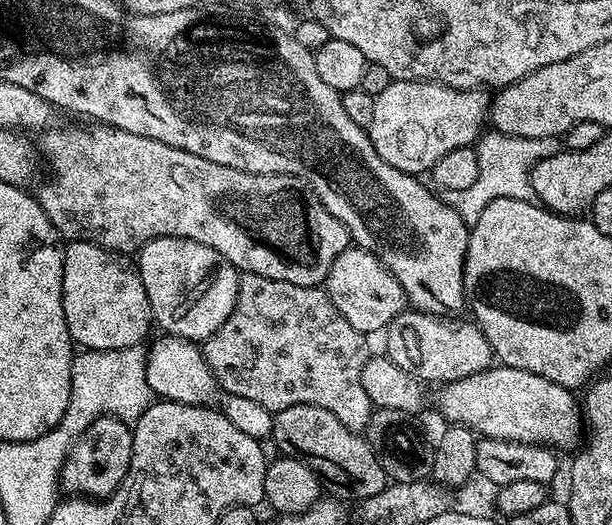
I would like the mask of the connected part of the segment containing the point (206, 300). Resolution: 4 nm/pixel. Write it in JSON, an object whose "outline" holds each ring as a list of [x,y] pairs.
{"outline":[[[157,237],[142,246],[136,254],[136,268],[148,295],[150,315],[155,326],[162,328],[163,334],[183,337],[185,341],[204,343],[234,313],[238,298],[238,278],[240,270],[220,251],[204,243],[196,243],[183,237]]]}

